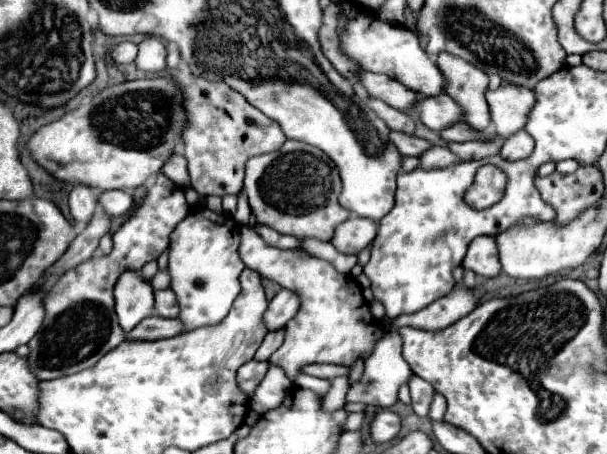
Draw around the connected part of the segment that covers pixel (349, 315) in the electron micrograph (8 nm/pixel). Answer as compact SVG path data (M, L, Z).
M249 225L241 227L239 257L247 269L255 269L261 277L293 289L301 297L301 309L285 325L283 345L269 357L269 363L281 367L291 381L309 363L339 363L351 367L359 357L369 357L375 349L375 341L385 335L383 325L371 315L357 279L339 273L329 261L311 257L305 251L271 247Z

